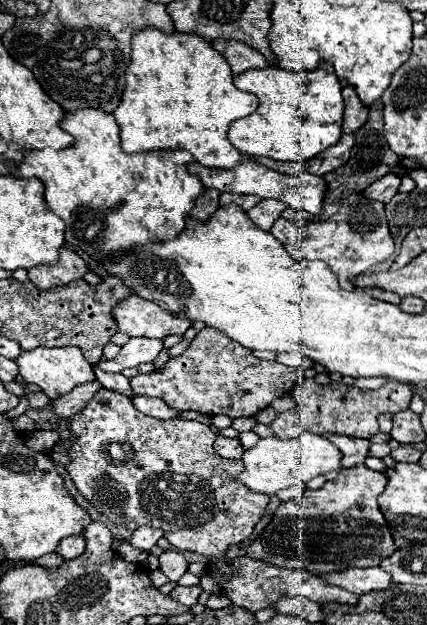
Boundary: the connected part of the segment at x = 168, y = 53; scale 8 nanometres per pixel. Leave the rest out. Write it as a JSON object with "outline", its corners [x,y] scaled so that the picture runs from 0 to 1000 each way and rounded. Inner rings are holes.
{"outline":[[[342,43],[309,59],[309,101],[295,110],[295,139],[286,149],[286,162],[267,178],[272,197],[281,203],[286,238],[295,245],[328,242],[407,242],[436,238],[454,248],[454,254],[496,270],[548,270],[571,251],[557,238],[543,235],[529,213],[539,197],[595,181],[604,171],[604,158],[590,149],[567,149],[543,133],[543,117],[529,94],[496,78],[478,62],[436,53],[389,56],[361,43]]]}

